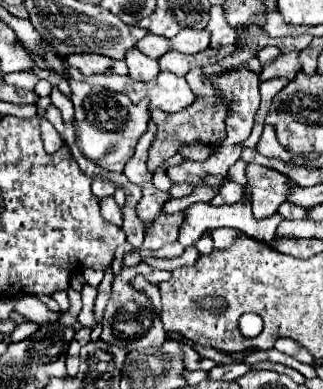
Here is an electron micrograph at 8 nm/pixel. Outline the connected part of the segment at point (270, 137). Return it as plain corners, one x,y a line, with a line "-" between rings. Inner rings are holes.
264,126
264,132
256,144
256,150
260,154
268,158
281,159
283,161
290,161
299,156
294,156
282,148
280,142
276,140
276,132
272,126

